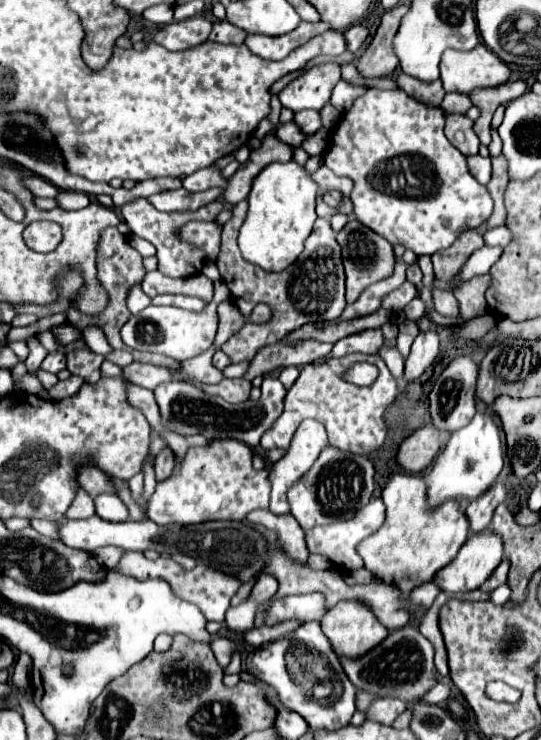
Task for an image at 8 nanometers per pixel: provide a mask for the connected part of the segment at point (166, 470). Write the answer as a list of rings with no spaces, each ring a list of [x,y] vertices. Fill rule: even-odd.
[[[165,448],[157,458],[155,458],[155,478],[157,480],[167,480],[167,476],[171,476],[171,472],[175,470],[175,456],[169,448]]]

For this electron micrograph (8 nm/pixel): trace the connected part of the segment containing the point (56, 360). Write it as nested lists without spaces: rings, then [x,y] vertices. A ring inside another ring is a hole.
[[[59,350],[57,352],[49,352],[47,358],[41,364],[41,370],[51,372],[51,374],[59,374],[61,370],[65,370],[65,356],[63,356],[63,352],[59,352]]]

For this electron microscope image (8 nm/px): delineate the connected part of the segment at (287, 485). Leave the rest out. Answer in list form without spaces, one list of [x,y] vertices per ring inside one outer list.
[[[303,420],[291,440],[289,450],[281,460],[277,460],[269,470],[271,480],[271,502],[269,510],[273,514],[291,514],[291,506],[287,504],[287,492],[291,490],[291,484],[315,464],[319,458],[319,452],[327,446],[327,432],[323,424],[315,420]]]

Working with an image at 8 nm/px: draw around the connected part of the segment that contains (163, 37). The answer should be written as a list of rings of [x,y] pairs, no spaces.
[[[189,18],[183,22],[171,22],[163,26],[155,36],[153,42],[165,46],[167,50],[187,50],[199,46],[207,40],[211,32],[211,22],[205,18]]]

